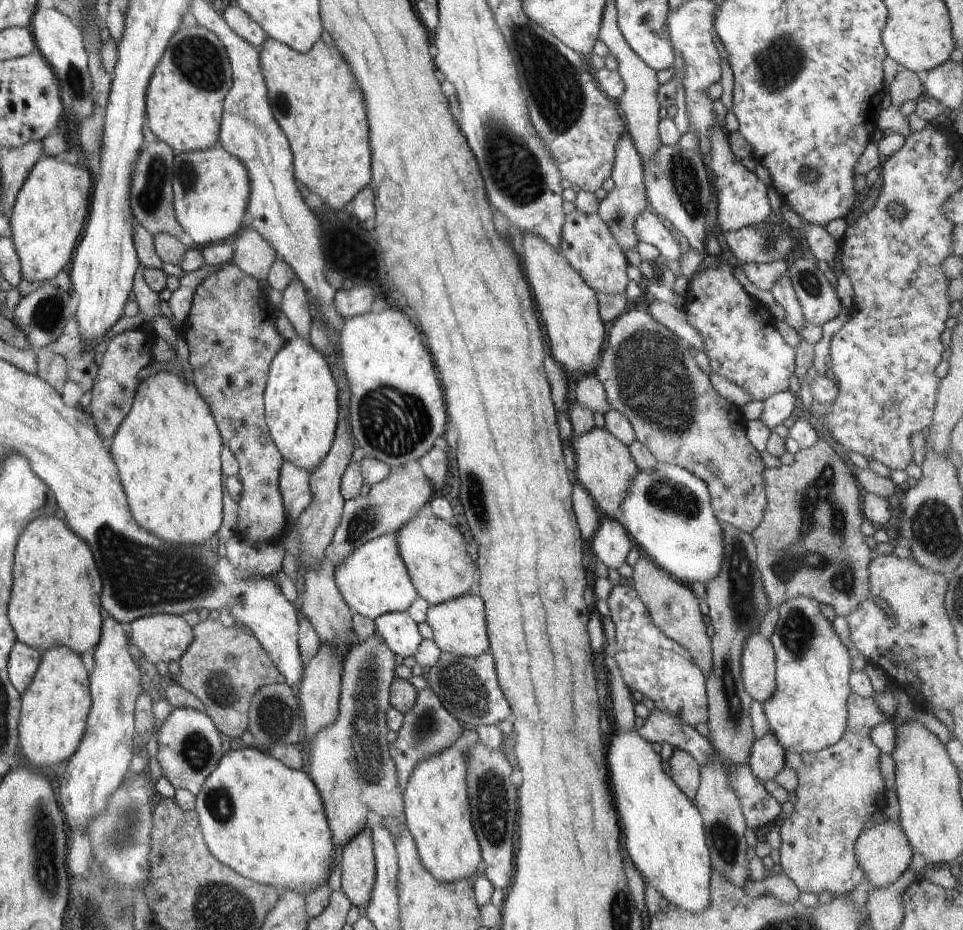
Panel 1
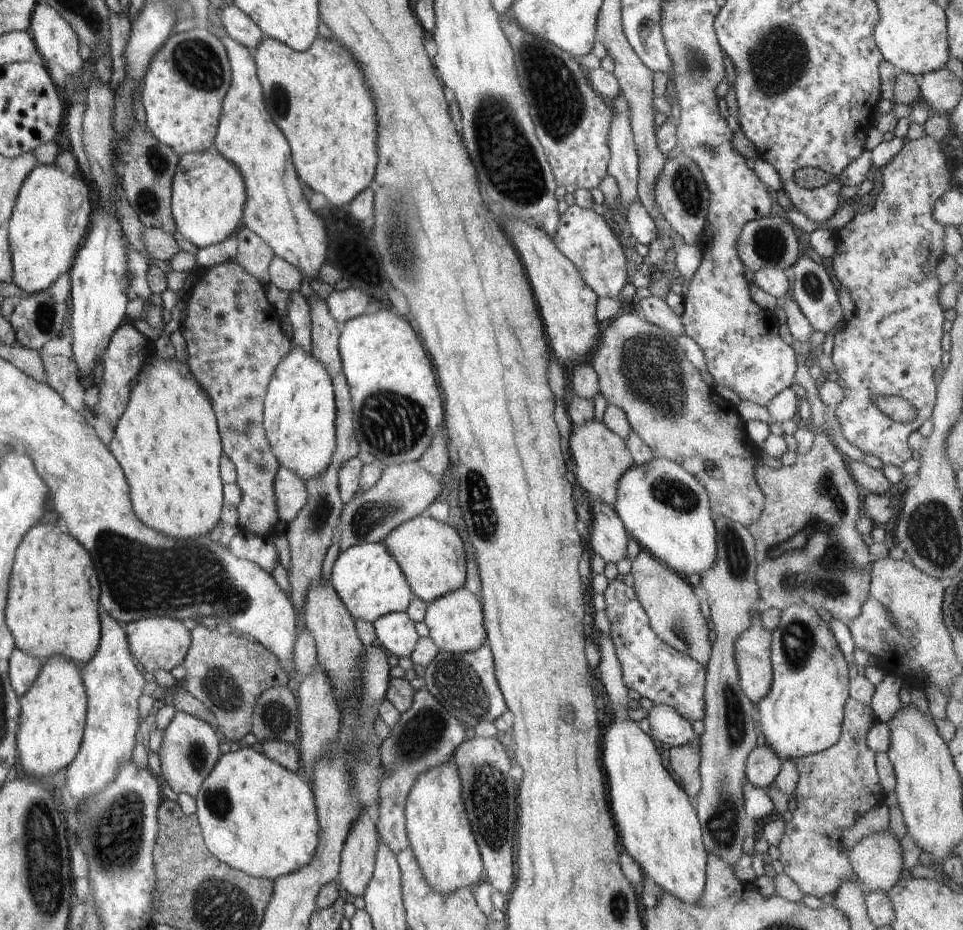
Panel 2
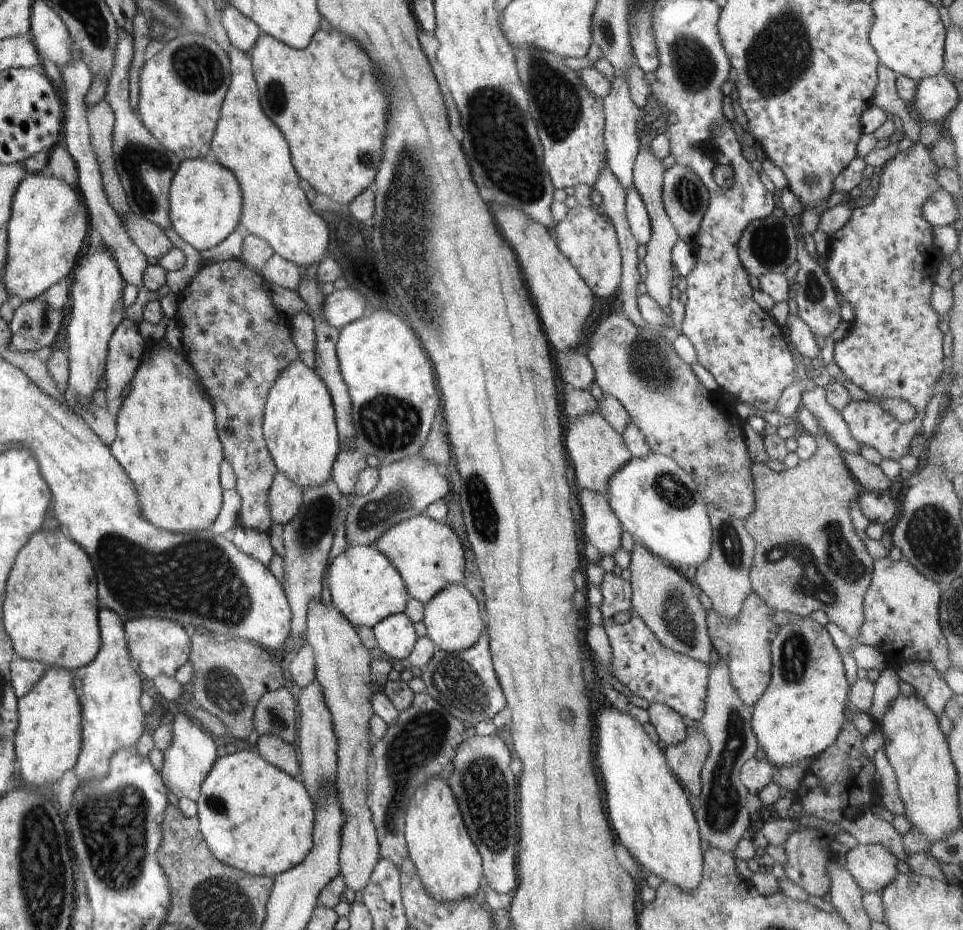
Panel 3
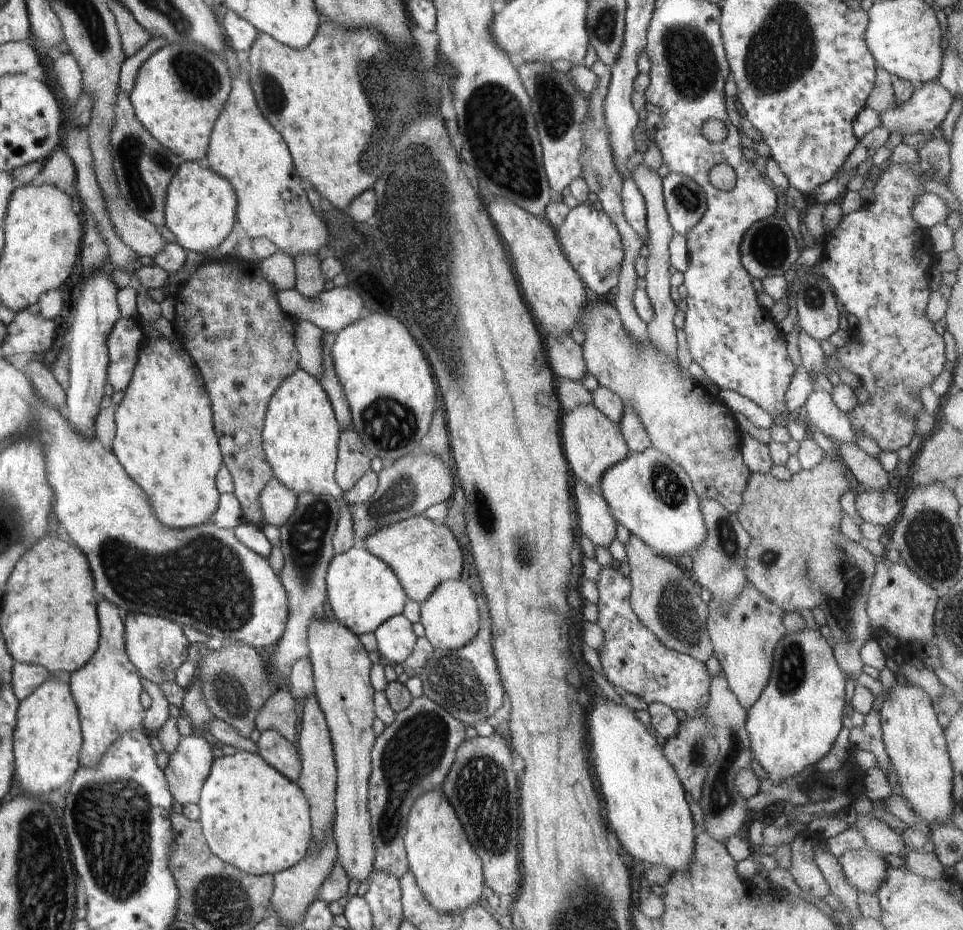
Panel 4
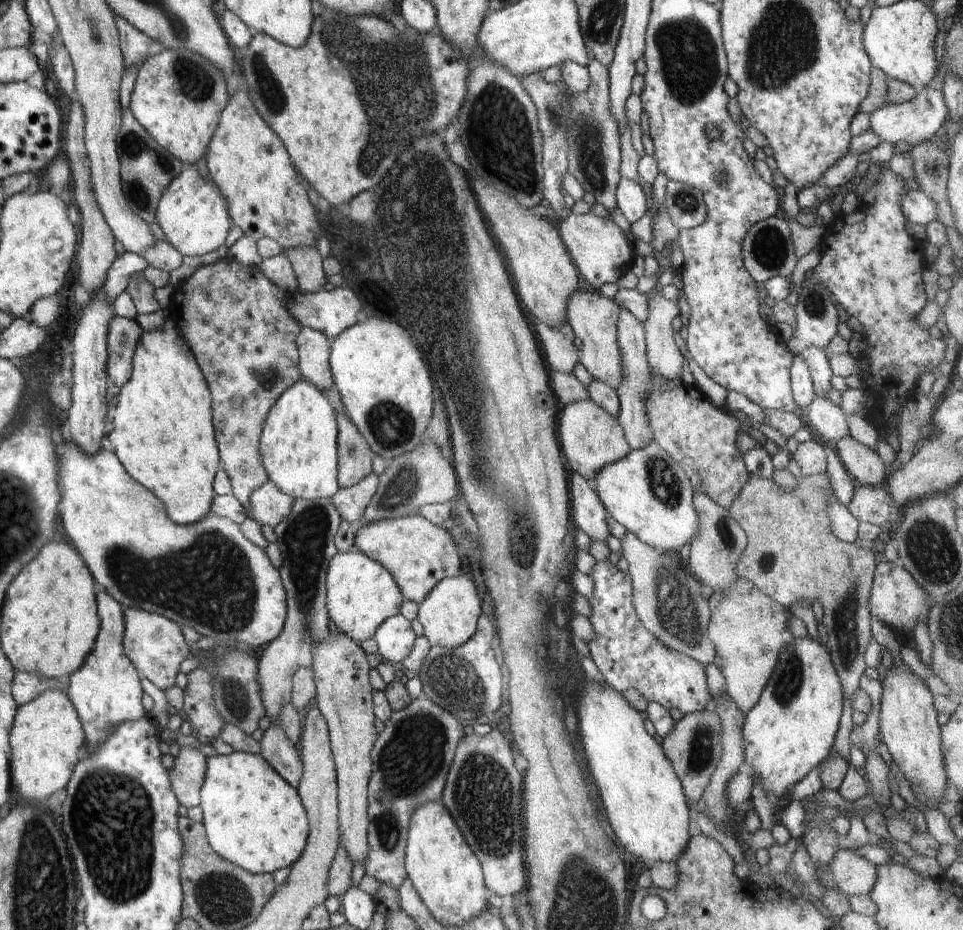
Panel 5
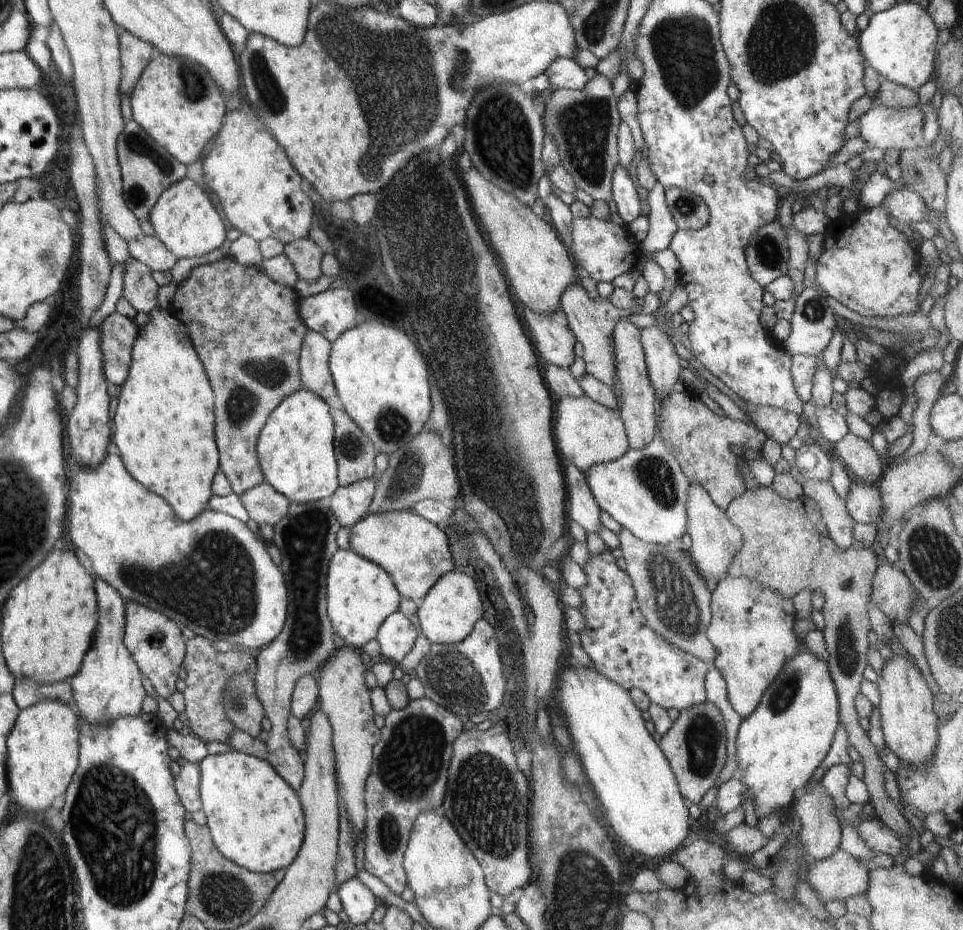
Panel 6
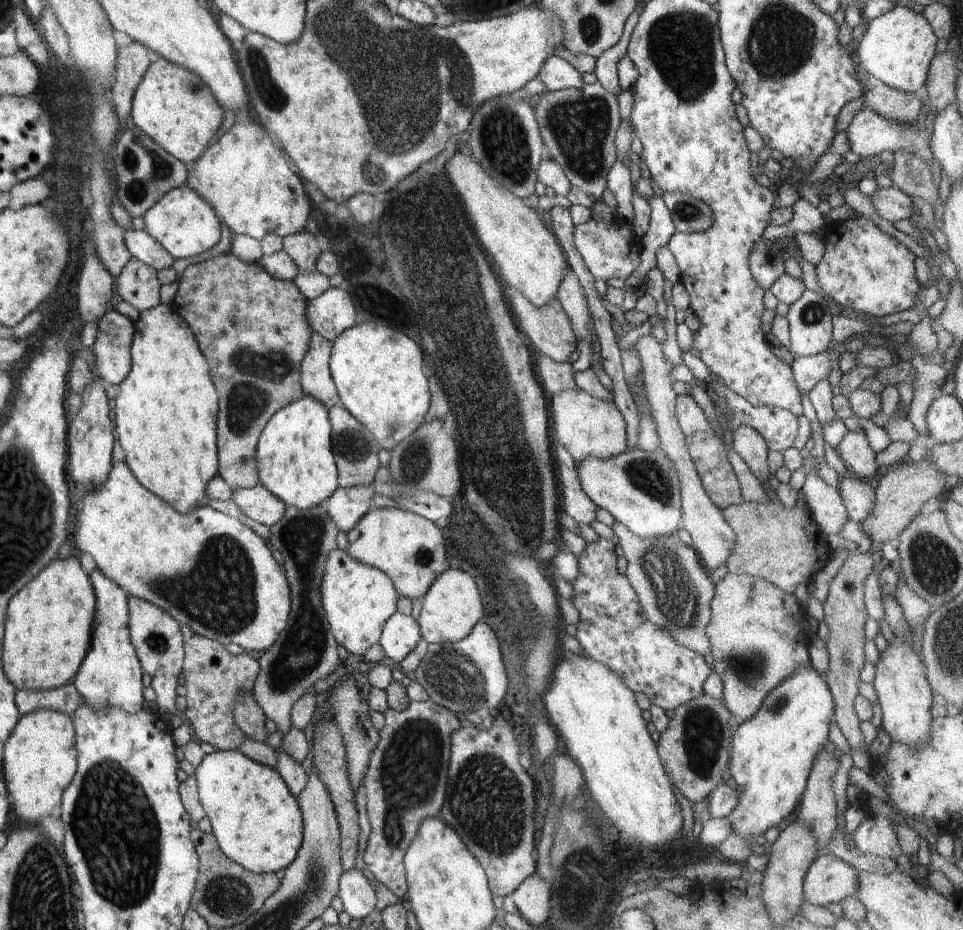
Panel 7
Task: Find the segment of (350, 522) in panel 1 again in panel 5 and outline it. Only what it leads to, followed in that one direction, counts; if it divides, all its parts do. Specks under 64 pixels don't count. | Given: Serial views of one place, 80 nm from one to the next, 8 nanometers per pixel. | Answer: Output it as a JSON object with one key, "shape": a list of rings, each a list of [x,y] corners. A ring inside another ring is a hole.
{"shape":[[[426,441],[418,445],[414,450],[405,452],[387,462],[385,471],[379,476],[376,494],[374,494],[370,504],[366,507],[361,522],[369,524],[369,522],[376,522],[382,519],[418,514],[417,510],[421,506],[434,503],[454,504],[460,493],[458,488],[458,479],[451,458],[442,453],[432,441]]]}

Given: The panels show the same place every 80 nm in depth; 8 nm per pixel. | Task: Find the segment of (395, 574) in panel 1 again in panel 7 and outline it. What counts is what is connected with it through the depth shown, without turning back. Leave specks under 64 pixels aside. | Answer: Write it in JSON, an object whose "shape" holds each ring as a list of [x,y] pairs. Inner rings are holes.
{"shape":[[[337,548],[329,554],[321,582],[321,601],[331,624],[334,640],[344,646],[349,653],[364,656],[371,646],[379,642],[384,623],[397,612],[399,597],[392,581],[381,570],[354,560],[347,552]]]}

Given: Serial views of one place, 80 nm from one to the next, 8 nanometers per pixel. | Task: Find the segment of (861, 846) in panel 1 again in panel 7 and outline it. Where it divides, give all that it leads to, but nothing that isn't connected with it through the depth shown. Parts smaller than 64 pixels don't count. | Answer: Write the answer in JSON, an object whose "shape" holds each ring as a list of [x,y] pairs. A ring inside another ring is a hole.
{"shape":[[[818,854],[803,880],[803,900],[823,908],[832,902],[841,903],[846,897],[855,896],[858,886],[857,872],[854,862],[847,864],[831,855]]]}

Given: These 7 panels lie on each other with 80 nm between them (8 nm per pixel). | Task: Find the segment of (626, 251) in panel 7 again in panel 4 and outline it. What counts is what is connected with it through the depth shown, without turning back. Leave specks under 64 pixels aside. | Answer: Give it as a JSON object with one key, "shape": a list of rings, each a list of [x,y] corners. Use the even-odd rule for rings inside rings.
{"shape":[[[584,203],[579,204],[568,213],[562,225],[555,227],[555,232],[569,263],[590,293],[608,294],[609,290],[618,286],[625,257],[623,244],[615,224],[604,211],[595,210]]]}

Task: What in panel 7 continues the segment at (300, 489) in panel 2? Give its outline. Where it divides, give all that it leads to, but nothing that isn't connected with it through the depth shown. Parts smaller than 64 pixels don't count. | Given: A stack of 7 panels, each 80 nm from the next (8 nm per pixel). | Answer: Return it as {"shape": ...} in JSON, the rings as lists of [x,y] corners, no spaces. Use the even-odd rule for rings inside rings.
{"shape":[[[260,484],[251,489],[233,491],[231,499],[248,518],[270,527],[275,522],[282,520],[282,516],[288,508]]]}

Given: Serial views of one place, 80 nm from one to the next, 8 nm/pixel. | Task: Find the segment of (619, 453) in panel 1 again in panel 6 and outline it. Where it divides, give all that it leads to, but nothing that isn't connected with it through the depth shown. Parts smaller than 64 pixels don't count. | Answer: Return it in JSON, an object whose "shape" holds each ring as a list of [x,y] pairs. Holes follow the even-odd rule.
{"shape":[[[586,395],[559,398],[554,436],[558,438],[557,450],[560,454],[572,461],[584,474],[592,465],[616,460],[630,448],[620,410],[602,406]]]}

